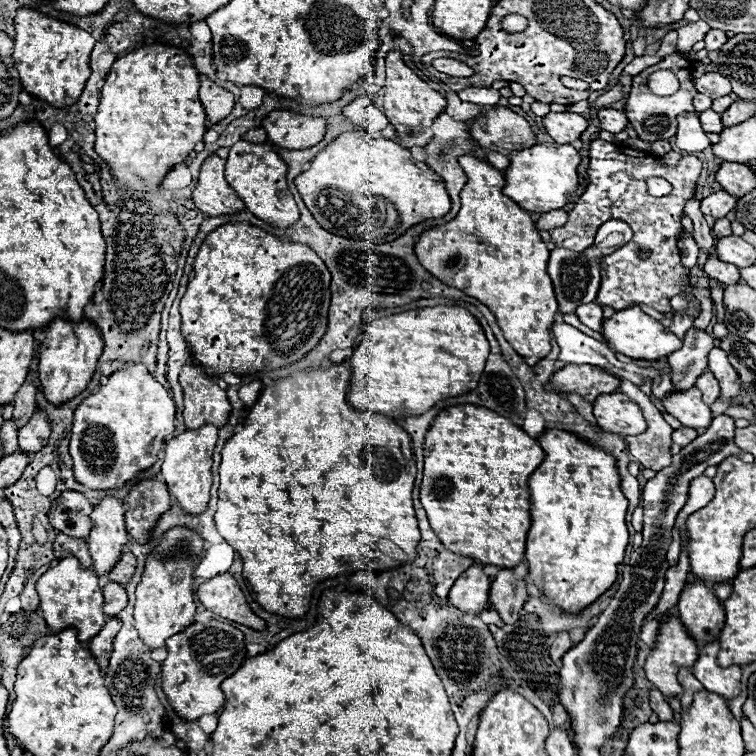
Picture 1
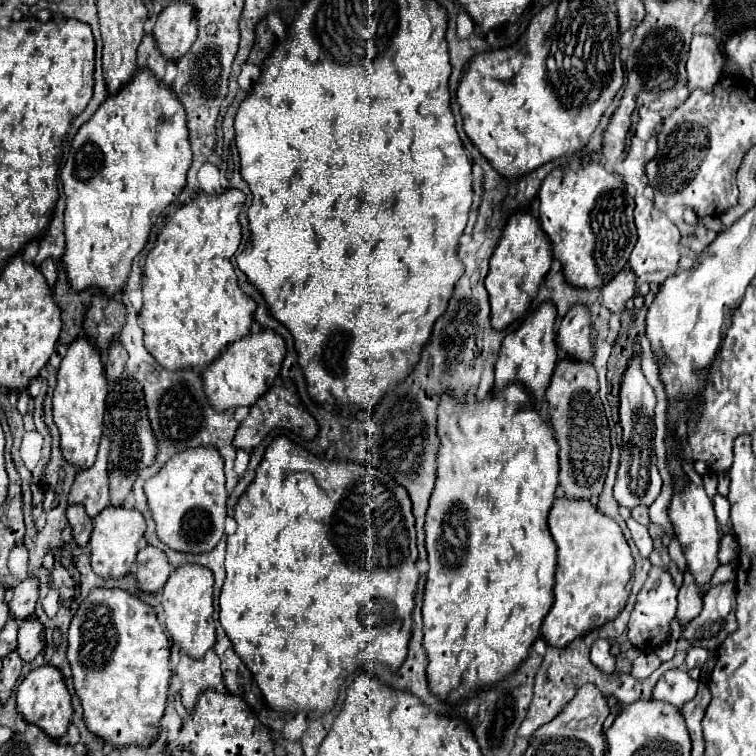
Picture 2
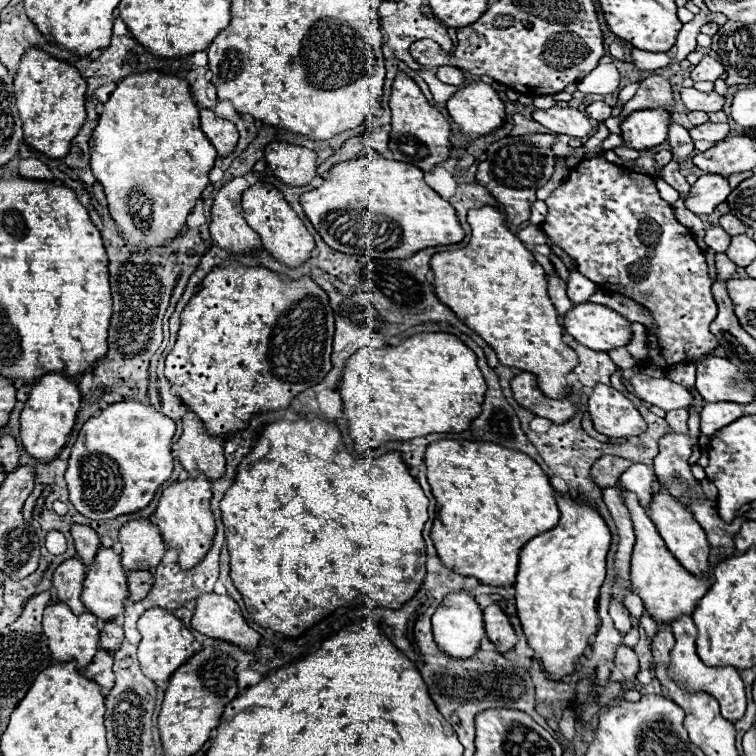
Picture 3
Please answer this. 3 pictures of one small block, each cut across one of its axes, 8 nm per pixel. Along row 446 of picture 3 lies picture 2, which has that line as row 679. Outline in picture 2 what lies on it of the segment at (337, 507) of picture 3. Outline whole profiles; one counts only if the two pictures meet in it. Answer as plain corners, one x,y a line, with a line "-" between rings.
278,436
266,448
260,466
256,468
256,480
248,486
248,492
238,500
234,520
238,528
232,536
228,536
226,546
226,580
220,594
220,624
230,638
234,652
252,672
269,708
285,714
308,712
322,716
334,708
338,690
342,682
348,678
348,674
356,672
364,664
376,660
386,664
392,672
400,668
400,664
406,660
408,642
412,636
412,608
418,584
418,570
416,570
418,550
416,550
412,504
410,498
406,496
406,490
398,482
390,480
390,476
386,476
384,472
364,468
362,464
340,460
328,462
326,458
312,456
304,448
292,444
288,438

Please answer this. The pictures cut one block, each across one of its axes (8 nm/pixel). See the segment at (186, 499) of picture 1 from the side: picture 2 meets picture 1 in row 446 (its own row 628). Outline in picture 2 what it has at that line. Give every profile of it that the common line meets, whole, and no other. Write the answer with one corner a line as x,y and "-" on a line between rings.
182,566
174,570
174,576
170,576
166,588
162,590
162,608
166,612
166,632
172,638
172,642
180,648
180,654
192,656
192,658
202,658
206,650
210,650
216,642
216,632
214,632
214,604
212,604
212,586
214,586
214,576
210,570
202,566

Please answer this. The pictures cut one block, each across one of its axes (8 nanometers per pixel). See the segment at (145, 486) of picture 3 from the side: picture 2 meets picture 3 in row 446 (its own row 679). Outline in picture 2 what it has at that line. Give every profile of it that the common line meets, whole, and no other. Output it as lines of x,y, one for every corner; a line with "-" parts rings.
94,588
72,618
68,662
90,734
114,748
144,746
158,738
172,666
168,636
148,604
126,590

